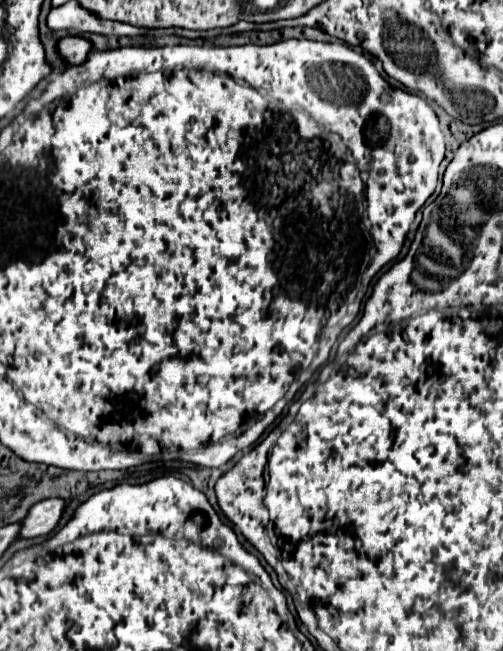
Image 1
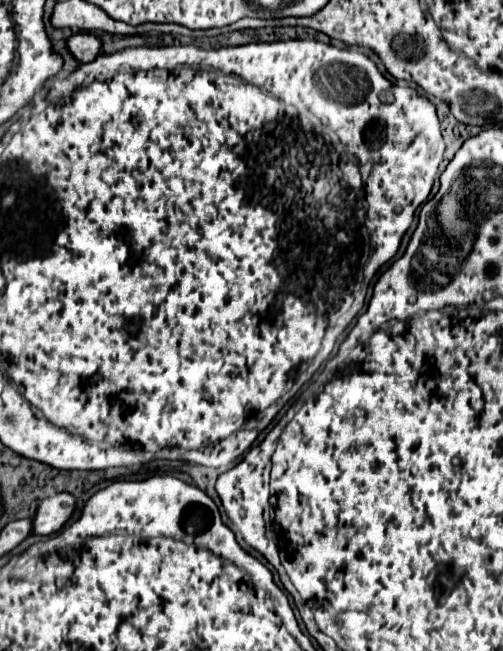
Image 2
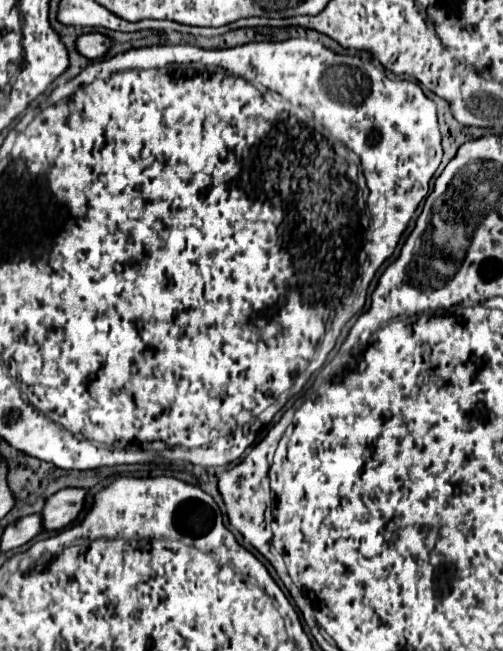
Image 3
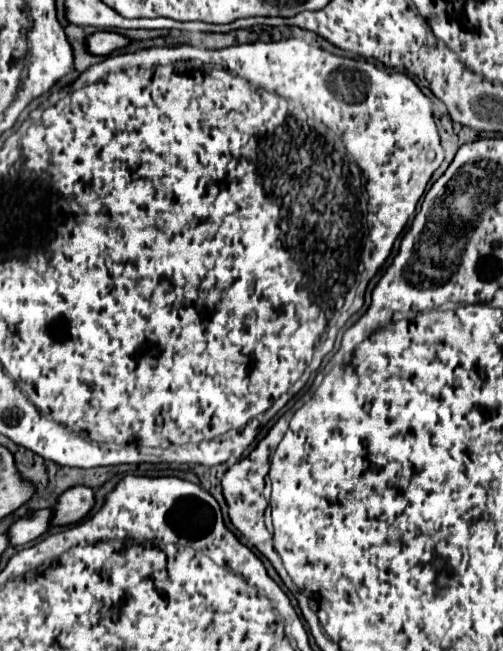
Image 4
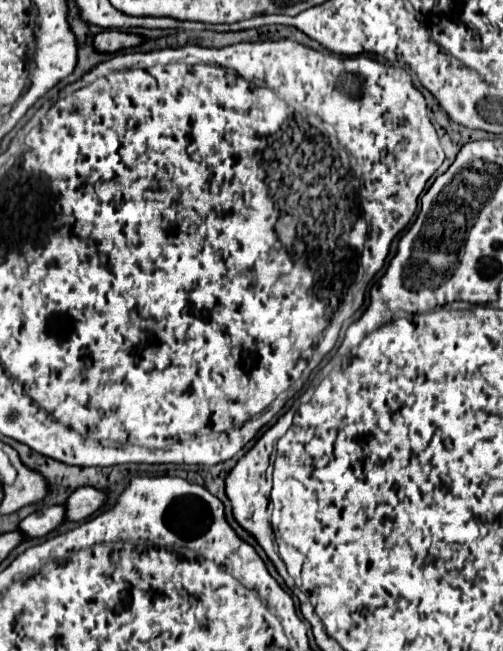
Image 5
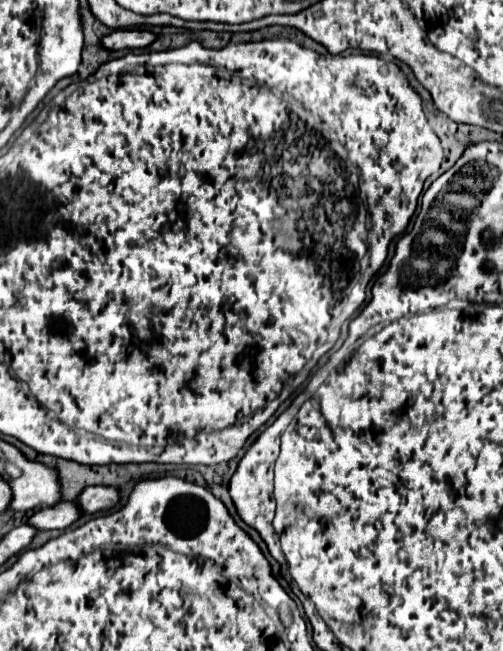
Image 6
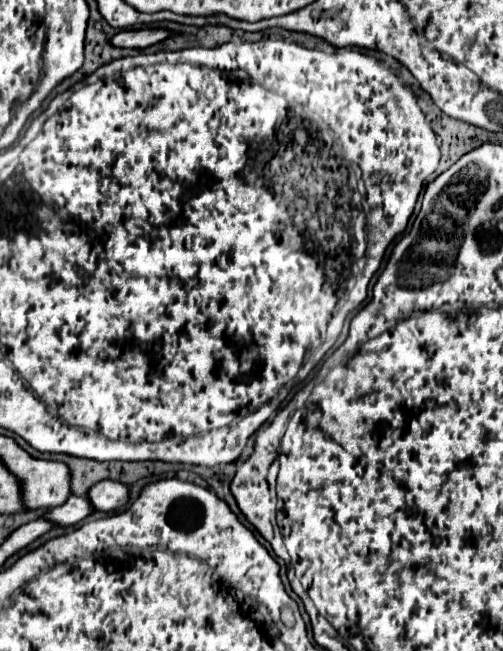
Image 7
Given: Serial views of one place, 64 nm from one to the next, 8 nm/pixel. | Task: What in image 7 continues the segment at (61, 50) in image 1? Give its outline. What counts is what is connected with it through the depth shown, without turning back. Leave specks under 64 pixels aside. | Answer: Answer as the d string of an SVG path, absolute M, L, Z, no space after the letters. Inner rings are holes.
M142 28L142 30L122 30L110 38L110 44L116 48L148 48L168 36L168 30L162 28Z

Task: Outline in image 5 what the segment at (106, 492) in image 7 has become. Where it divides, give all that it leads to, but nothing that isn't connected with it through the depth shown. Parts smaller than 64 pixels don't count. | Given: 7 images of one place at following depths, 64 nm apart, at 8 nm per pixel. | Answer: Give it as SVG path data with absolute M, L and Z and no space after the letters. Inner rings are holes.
M84 486L84 488L76 488L76 492L72 492L72 496L68 496L66 500L66 520L68 522L80 522L88 516L92 516L106 500L106 494Z

